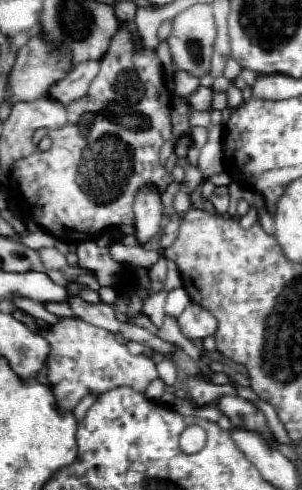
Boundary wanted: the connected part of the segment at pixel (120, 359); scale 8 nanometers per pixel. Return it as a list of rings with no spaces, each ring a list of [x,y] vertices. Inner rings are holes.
[[[62,317],[60,323],[52,325],[50,331],[40,331],[50,343],[50,375],[56,405],[60,411],[74,409],[80,399],[88,393],[100,395],[116,387],[132,387],[144,393],[150,381],[158,377],[154,361],[144,355],[132,355],[128,347],[118,337],[106,329],[94,327],[82,319]]]

